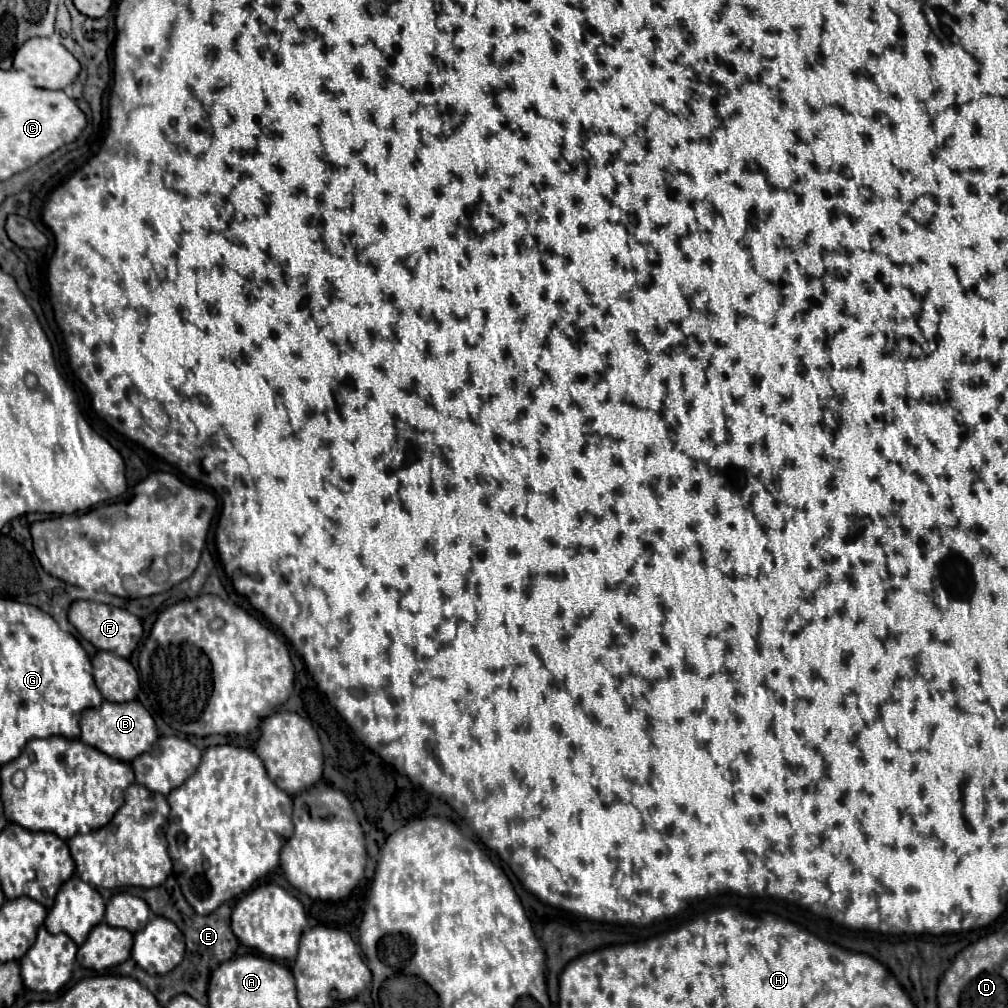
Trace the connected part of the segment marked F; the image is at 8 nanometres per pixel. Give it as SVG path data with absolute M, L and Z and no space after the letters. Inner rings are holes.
M75 600L71 606L69 606L69 622L77 628L77 632L89 640L95 648L99 650L109 650L109 652L115 652L117 656L123 656L123 658L129 658L133 648L137 646L141 634L143 634L143 628L141 628L141 622L137 616L133 616L131 612L123 610L123 608L117 608L117 606L107 606L103 602L89 602L89 600Z

